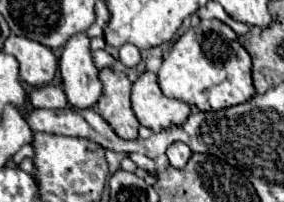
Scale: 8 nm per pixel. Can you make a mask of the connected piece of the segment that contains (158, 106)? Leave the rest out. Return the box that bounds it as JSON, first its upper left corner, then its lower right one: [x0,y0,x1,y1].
[131,71,191,133]

